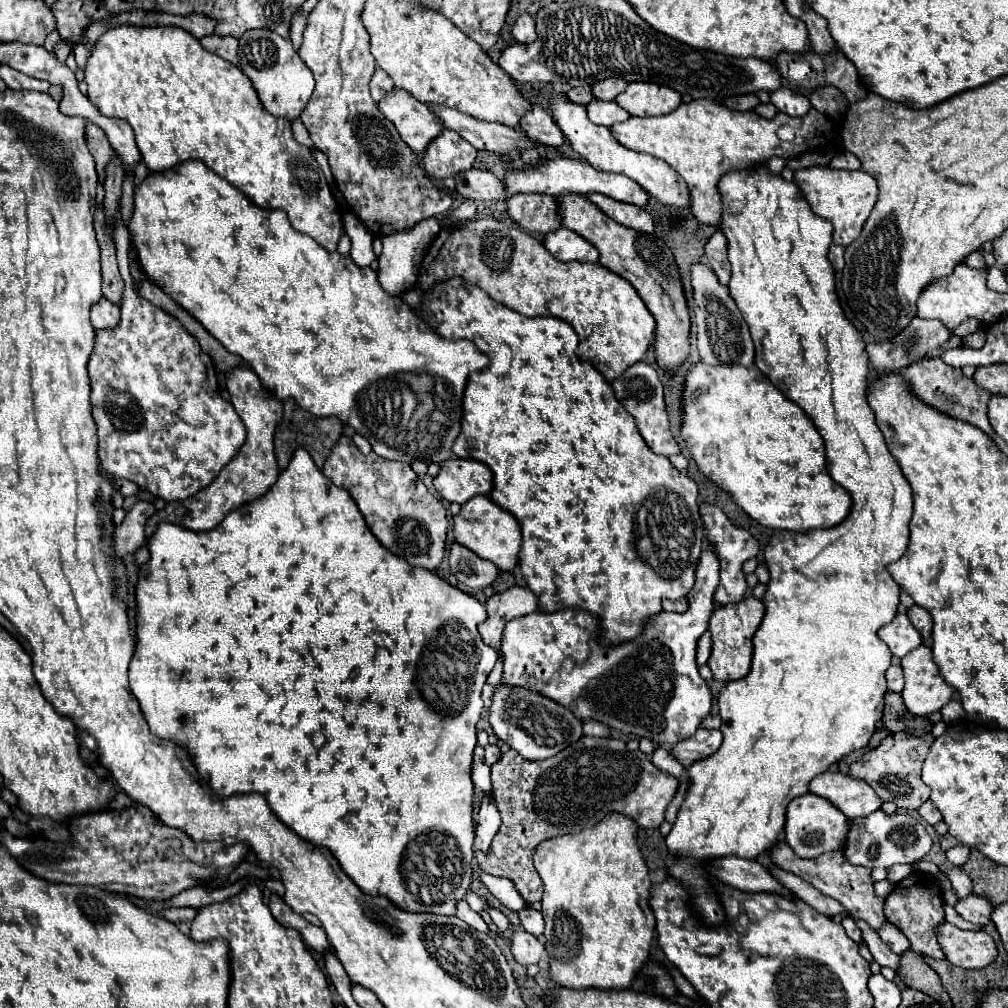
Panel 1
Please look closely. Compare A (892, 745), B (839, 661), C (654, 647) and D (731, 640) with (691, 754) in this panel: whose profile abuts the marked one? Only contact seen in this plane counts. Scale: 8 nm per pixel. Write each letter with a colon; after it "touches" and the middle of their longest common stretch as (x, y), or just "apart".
A: apart
B: touches (710, 754)
C: touches (685, 739)
D: apart

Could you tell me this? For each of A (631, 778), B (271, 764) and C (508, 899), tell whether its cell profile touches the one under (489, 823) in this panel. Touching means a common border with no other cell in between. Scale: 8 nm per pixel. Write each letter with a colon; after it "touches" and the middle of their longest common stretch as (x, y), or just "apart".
A: touches (498, 828)
B: touches (474, 834)
C: apart

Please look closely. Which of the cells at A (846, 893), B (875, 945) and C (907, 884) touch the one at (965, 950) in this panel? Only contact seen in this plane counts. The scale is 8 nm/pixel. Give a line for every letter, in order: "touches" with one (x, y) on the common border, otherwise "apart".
A: apart
B: apart
C: touches (937, 939)

